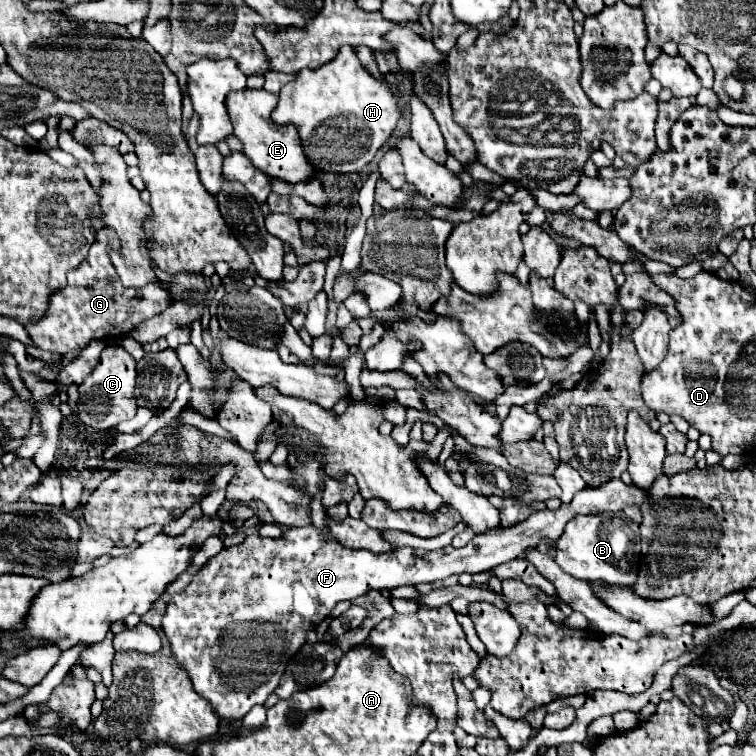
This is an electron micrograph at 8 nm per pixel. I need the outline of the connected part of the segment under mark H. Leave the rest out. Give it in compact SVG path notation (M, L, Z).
M342 46L332 62L318 70L302 70L280 90L272 122L294 124L308 162L316 168L316 178L326 186L334 178L362 170L372 162L376 150L388 140L398 122L398 106L386 82L374 80L360 64L350 46Z

